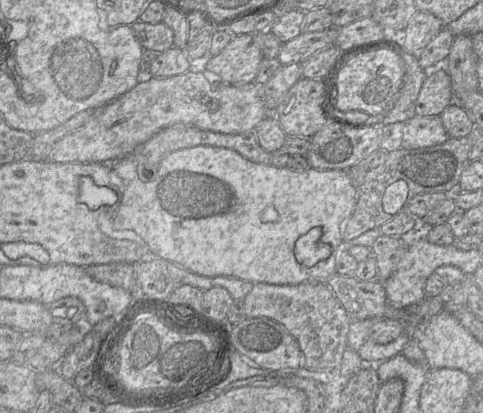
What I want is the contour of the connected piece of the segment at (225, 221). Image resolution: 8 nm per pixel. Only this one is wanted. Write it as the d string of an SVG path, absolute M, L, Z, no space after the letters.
M199 145L179 149L167 154L160 162L154 175L150 178L140 176L138 162L131 155L119 158L112 163L112 170L123 181L124 192L120 206L114 216L114 226L121 230L135 232L148 247L153 256L167 260L189 272L204 277L233 277L253 283L271 283L278 285L293 285L303 282L327 283L336 273L336 256L339 246L343 243L343 229L346 221L352 215L356 206L356 189L347 171L324 170L309 168L305 171L295 171L287 167L275 167L252 162L238 152L223 148Z

